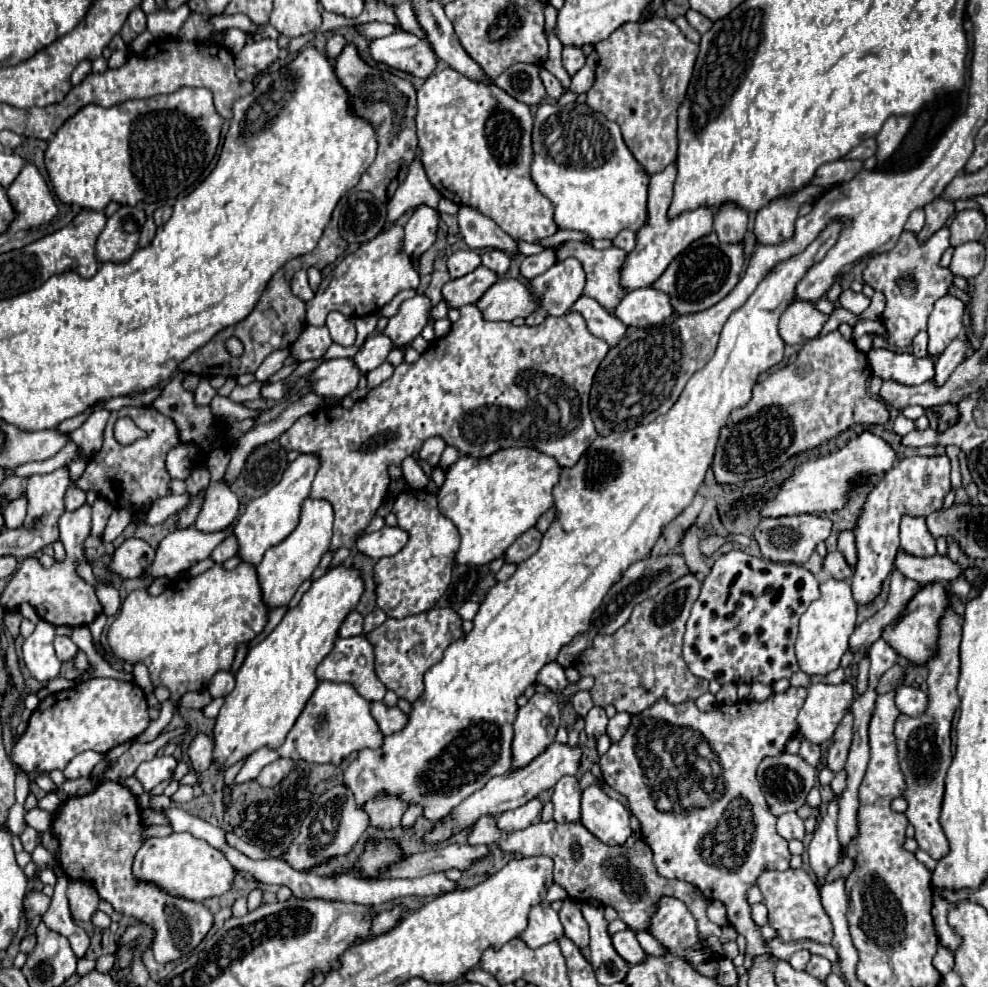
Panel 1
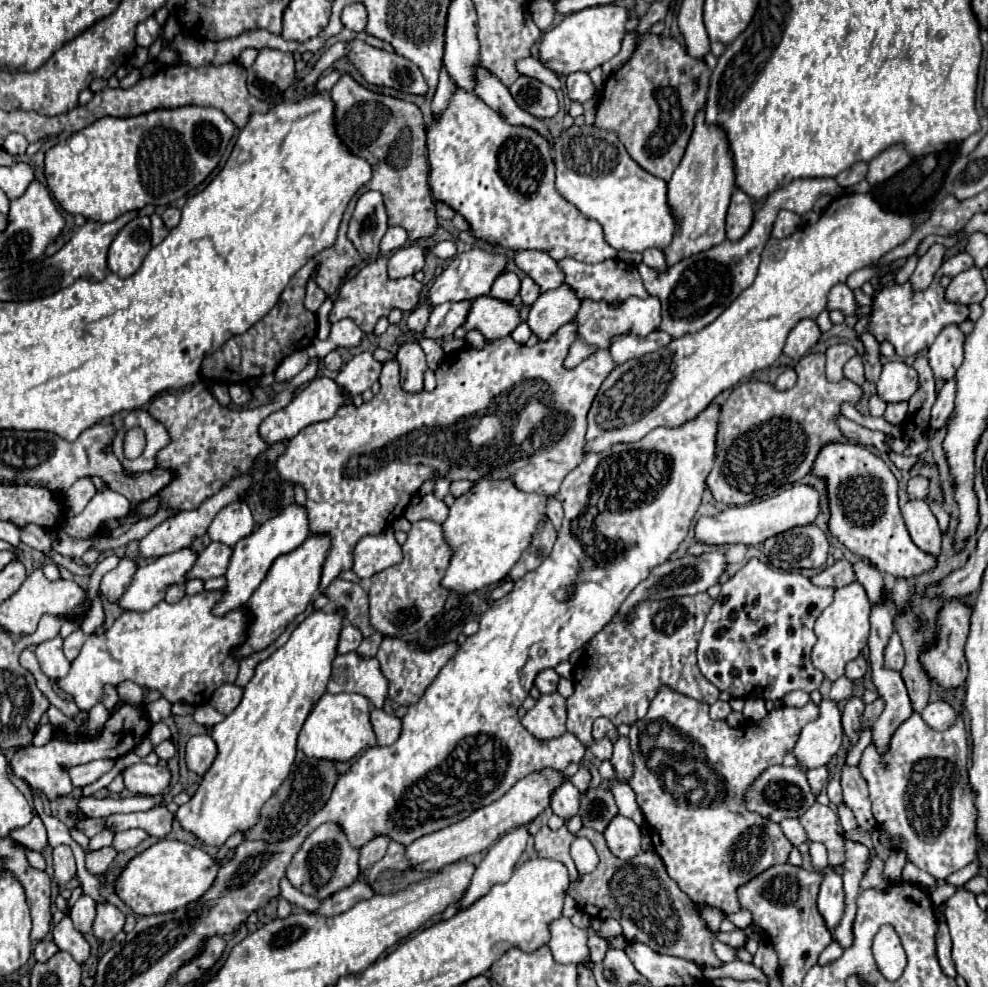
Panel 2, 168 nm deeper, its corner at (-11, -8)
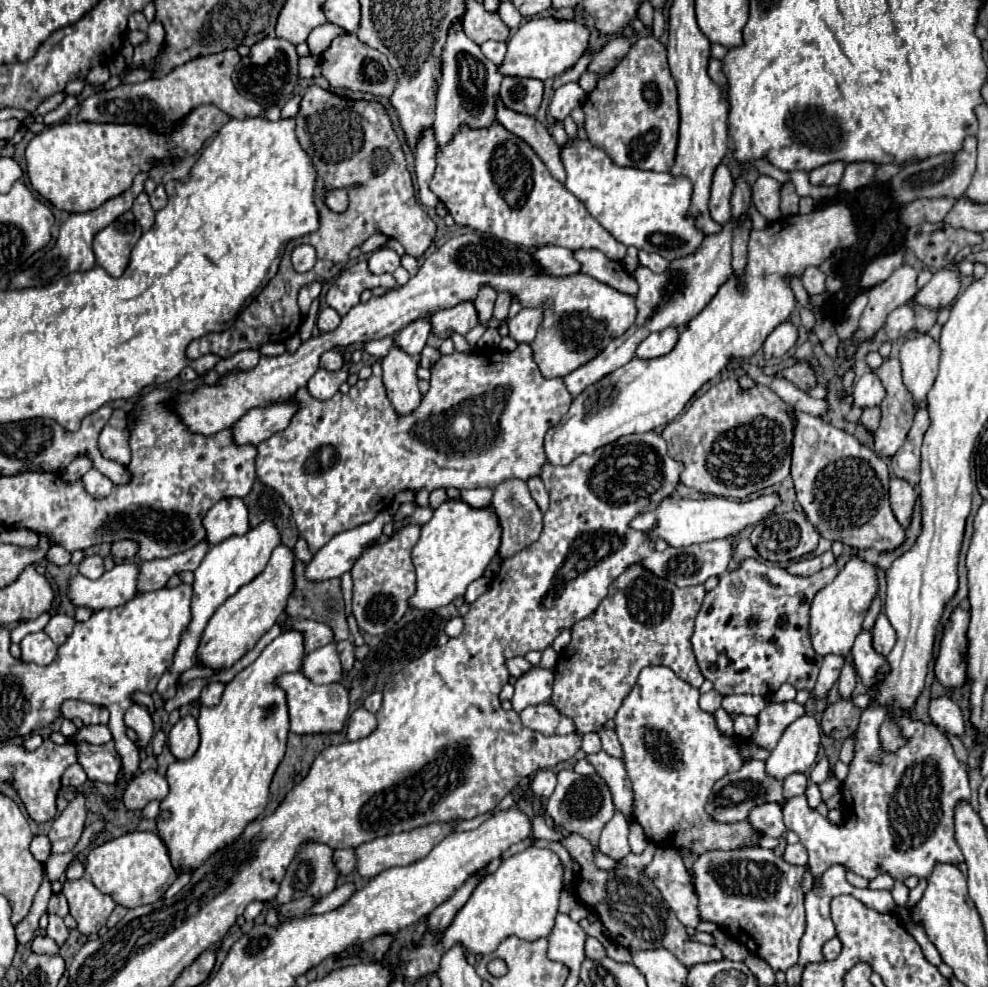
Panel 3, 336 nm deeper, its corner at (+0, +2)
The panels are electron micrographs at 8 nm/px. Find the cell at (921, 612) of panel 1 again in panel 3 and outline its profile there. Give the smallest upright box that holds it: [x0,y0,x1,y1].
[935,608,969,688]

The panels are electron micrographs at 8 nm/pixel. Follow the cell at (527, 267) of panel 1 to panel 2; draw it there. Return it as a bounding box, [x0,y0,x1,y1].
[520,278,540,304]

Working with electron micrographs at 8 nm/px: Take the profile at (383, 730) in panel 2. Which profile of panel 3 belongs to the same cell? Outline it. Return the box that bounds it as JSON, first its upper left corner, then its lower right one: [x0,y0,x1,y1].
[345,708,377,740]

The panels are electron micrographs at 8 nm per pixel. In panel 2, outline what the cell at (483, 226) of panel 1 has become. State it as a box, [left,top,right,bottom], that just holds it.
[512,250,564,292]

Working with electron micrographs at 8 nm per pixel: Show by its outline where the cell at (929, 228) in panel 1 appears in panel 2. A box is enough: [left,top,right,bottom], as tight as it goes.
[910,244,946,290]

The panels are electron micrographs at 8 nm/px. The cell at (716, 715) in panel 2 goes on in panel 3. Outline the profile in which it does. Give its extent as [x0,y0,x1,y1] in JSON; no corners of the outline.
[699,690,721,714]

